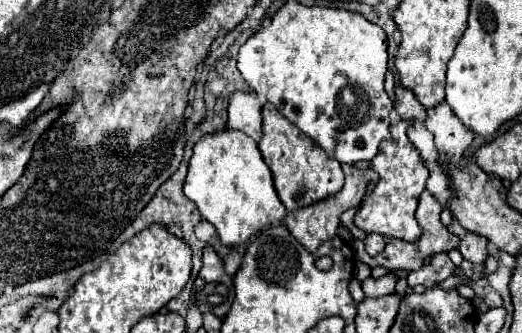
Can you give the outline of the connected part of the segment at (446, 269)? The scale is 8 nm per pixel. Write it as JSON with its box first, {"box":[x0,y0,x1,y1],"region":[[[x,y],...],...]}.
{"box":[408,254,456,286],"region":[[[434,254],[426,266],[420,270],[408,272],[408,286],[436,286],[442,280],[446,280],[450,274],[454,274],[456,266],[448,258],[448,254]]]}

